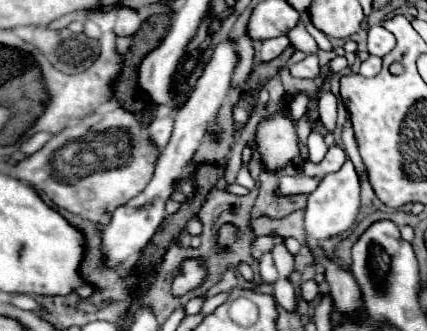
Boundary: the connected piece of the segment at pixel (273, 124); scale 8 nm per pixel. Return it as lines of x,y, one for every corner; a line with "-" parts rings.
276,112
272,118
262,122
256,132
256,146
268,172
282,170
286,162
294,162
296,166
300,166
296,126
290,114

